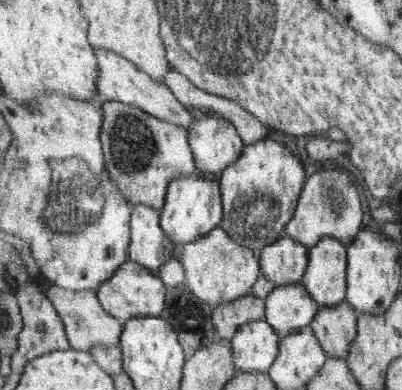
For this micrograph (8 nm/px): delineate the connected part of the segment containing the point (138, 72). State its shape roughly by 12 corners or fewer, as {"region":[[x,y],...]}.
{"region":[[99,48],[106,100],[165,122],[196,122],[167,84],[120,54]]}

